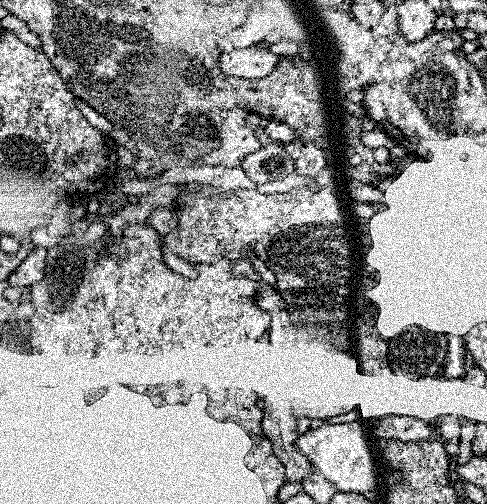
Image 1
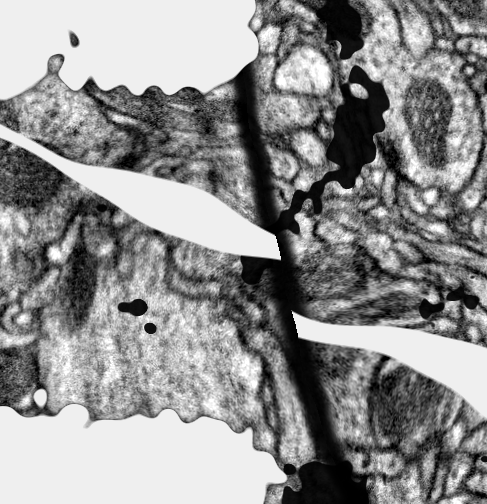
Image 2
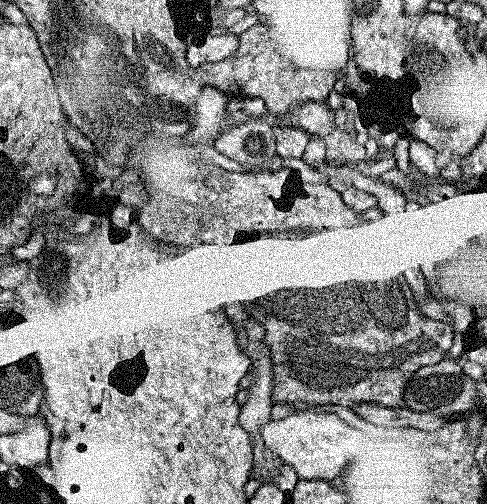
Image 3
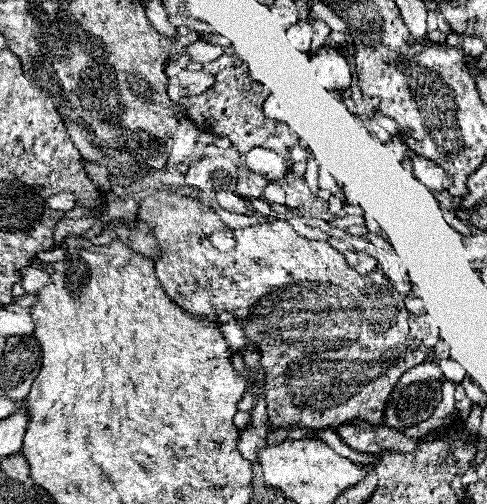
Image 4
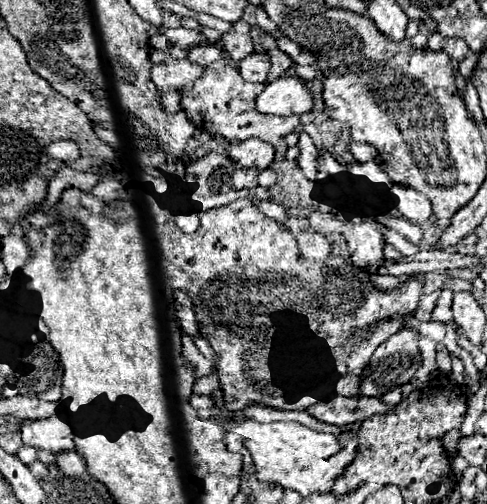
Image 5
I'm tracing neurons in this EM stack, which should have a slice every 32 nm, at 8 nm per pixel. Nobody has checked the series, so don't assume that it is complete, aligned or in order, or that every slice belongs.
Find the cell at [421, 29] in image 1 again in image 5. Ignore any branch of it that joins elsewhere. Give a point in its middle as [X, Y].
[383, 9]

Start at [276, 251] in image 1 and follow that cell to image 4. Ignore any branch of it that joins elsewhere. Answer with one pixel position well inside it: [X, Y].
[341, 343]

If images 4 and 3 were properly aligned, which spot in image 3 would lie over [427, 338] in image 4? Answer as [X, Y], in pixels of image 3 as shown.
[442, 341]

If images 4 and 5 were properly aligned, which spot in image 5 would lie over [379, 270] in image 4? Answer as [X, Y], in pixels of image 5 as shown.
[342, 252]

